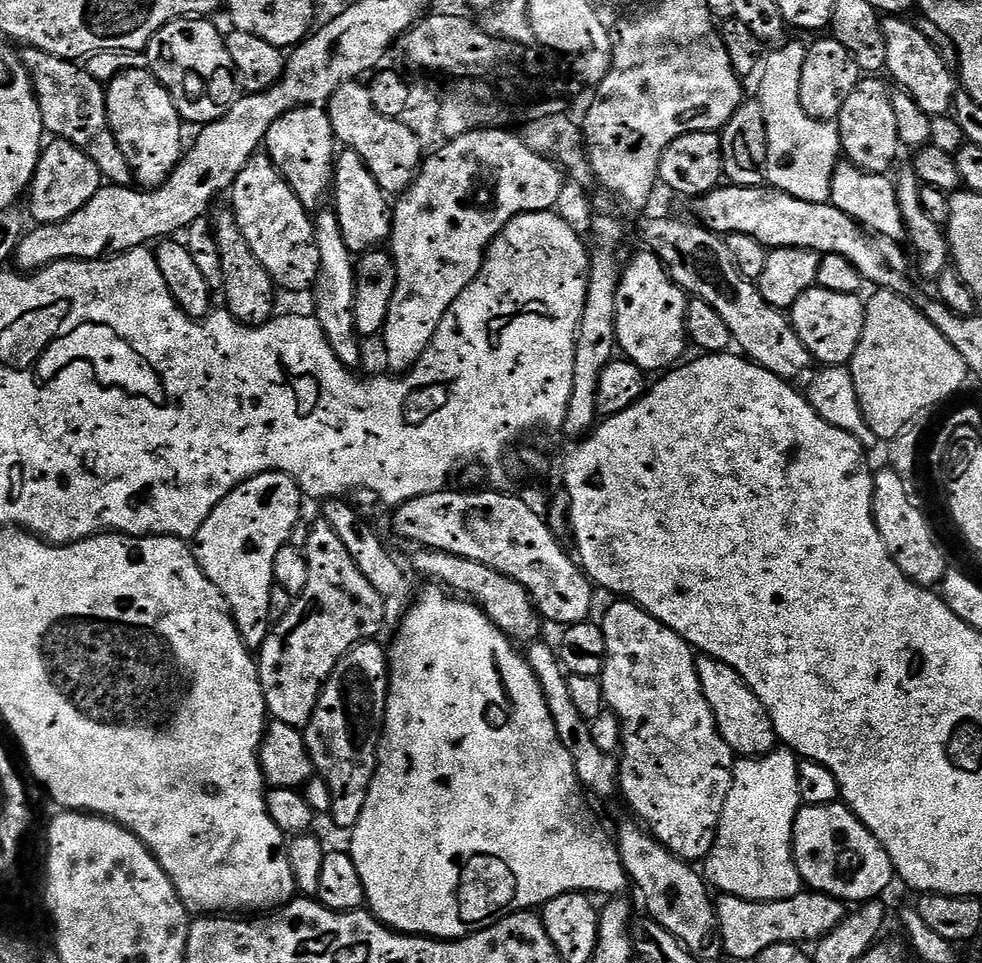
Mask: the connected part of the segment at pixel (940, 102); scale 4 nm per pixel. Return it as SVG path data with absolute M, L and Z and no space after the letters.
M888 18L883 21L884 38L886 40L886 72L892 75L891 83L897 89L906 94L910 94L910 98L914 98L914 102L918 102L918 106L927 116L946 116L953 111L952 99L956 96L956 88L958 92L958 80L948 69L946 61L940 57L940 52L934 45L928 41L928 36L924 32L919 32L912 24L907 24L904 18Z

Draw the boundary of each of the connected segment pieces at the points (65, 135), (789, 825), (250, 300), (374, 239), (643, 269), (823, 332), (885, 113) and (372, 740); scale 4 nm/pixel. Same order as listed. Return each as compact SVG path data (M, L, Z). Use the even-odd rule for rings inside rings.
M27 46L21 47L19 51L18 59L28 71L32 89L40 101L45 133L78 146L99 166L101 177L109 183L117 187L131 187L134 177L109 125L107 91L103 83L94 79L75 61L60 59L54 54Z
M777 747L762 756L737 759L732 765L730 794L726 794L726 806L722 806L722 814L716 827L716 841L707 860L702 864L707 883L717 893L754 900L758 904L793 900L802 891L802 881L792 857L792 831L801 807L798 794L798 760L787 747Z
M232 210L220 212L214 219L214 235L218 254L220 255L219 283L224 283L224 300L227 312L240 324L246 324L250 328L259 328L261 324L267 324L273 319L272 307L276 304L278 289L272 282L272 276L254 258L254 250L246 246L246 238L242 238L242 230L238 230L236 213Z
M347 150L341 151L334 161L334 175L330 185L331 199L336 199L334 211L338 226L342 226L342 238L354 254L363 254L379 249L380 244L392 235L393 205L389 197L380 189L374 174L358 158L358 154Z
M640 250L632 261L623 265L620 285L616 295L616 342L619 351L633 360L646 374L663 374L679 365L685 359L684 347L690 341L686 330L686 306L689 297L669 278L663 262L653 252Z
M819 286L806 290L790 309L792 328L806 346L813 361L824 366L844 366L851 361L854 350L862 338L865 301L859 295L834 294Z
M861 78L858 86L854 86L850 98L846 98L840 111L838 127L843 155L846 157L847 163L853 164L863 172L891 173L896 155L902 152L902 145L898 138L898 121L894 119L890 88L887 83L885 84L880 81L880 78Z
M380 642L355 644L334 666L330 678L320 691L314 714L303 729L304 741L312 759L315 775L330 786L332 810L330 820L340 828L351 830L362 818L366 794L376 769L380 734L388 701L388 654Z

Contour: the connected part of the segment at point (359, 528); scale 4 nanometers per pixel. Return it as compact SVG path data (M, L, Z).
M344 498L323 501L323 523L327 524L330 530L334 530L334 534L338 534L342 546L346 546L346 551L350 553L350 558L354 558L354 566L358 566L358 570L362 570L366 582L370 582L370 586L374 586L374 590L378 590L384 603L385 625L399 625L414 599L414 587L412 588L411 582L408 581L407 574L392 561L391 554L380 542L379 534L346 501L347 499Z

